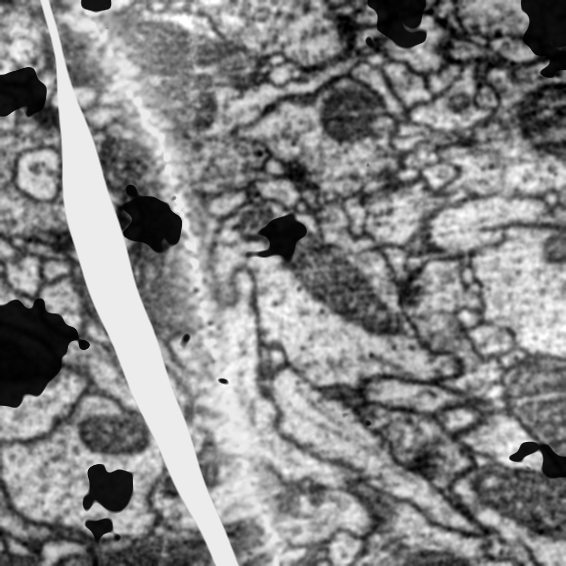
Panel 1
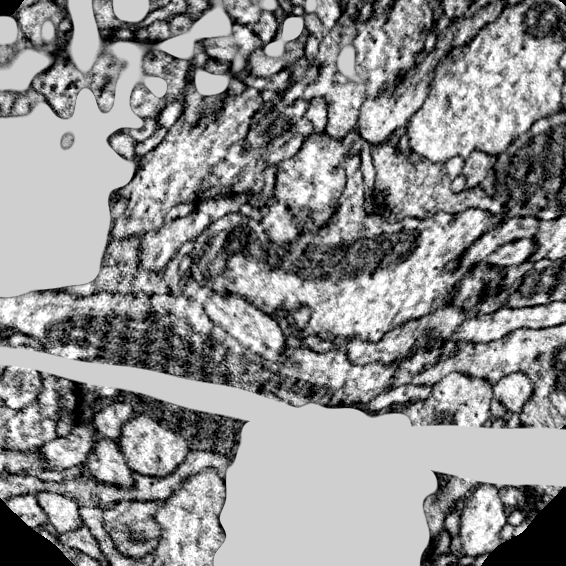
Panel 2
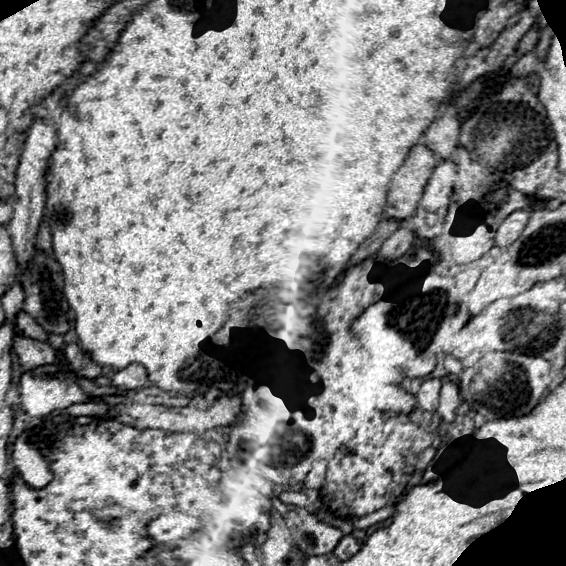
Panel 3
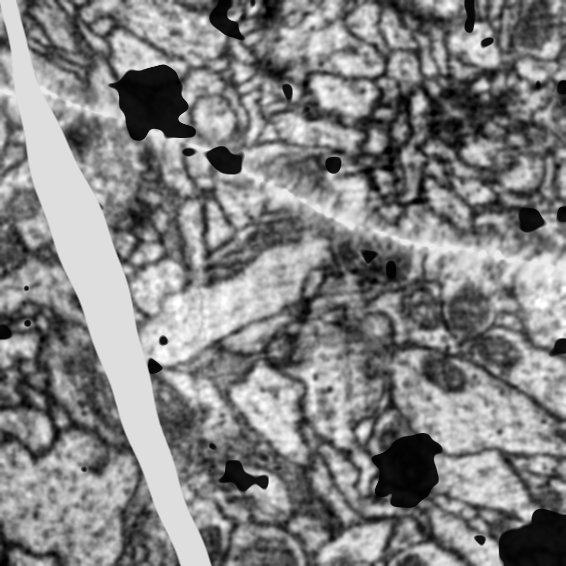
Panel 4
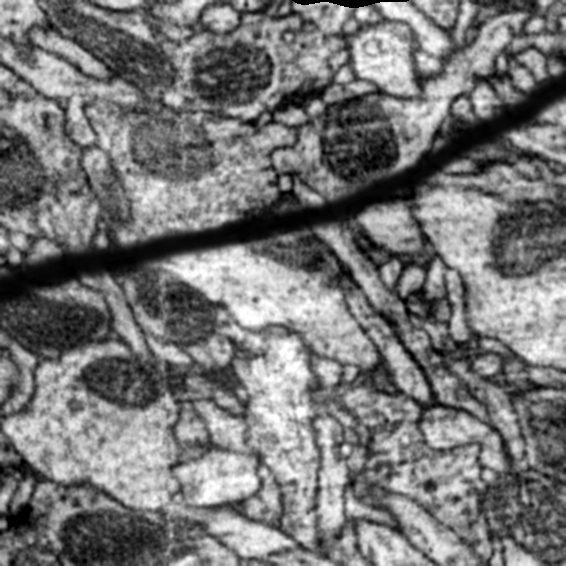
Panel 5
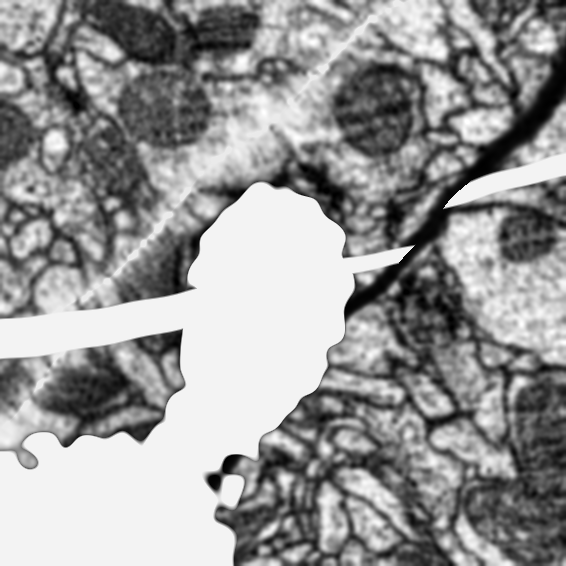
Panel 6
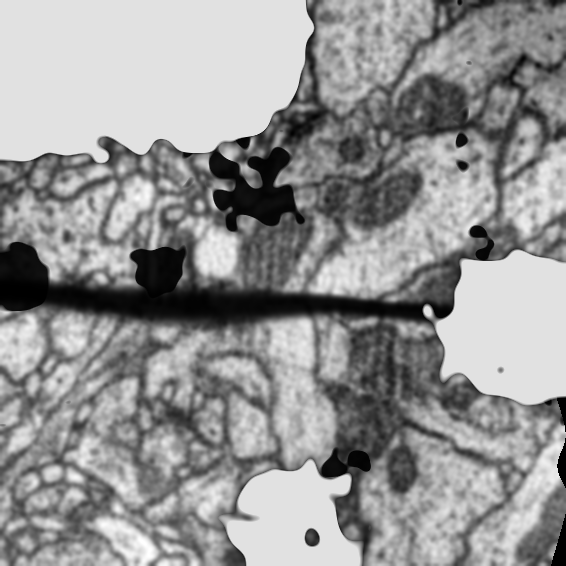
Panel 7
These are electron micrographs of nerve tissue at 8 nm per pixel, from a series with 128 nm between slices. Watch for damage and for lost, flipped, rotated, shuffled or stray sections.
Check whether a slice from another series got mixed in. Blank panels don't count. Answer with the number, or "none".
3

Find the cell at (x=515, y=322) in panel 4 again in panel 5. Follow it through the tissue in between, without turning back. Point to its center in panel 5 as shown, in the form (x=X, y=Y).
(x=487, y=365)

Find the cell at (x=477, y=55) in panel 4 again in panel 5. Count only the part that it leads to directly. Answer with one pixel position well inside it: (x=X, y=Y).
(x=385, y=55)

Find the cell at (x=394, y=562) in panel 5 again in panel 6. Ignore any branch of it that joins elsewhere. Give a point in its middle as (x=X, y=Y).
(x=378, y=535)

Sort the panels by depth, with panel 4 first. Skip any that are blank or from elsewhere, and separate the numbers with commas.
4, 7, 2, 1, 6, 5

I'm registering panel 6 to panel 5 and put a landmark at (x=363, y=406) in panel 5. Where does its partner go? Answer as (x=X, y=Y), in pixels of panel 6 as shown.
(x=362, y=403)

